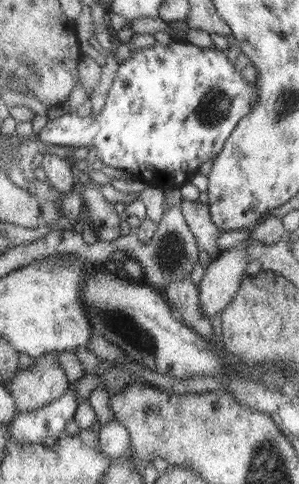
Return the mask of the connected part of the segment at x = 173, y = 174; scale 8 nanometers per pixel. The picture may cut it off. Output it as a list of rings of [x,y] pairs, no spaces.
[[[172,41],[168,45],[157,43],[146,49],[132,50],[129,58],[119,65],[99,113],[81,117],[75,112],[54,112],[38,138],[44,144],[71,148],[93,144],[104,164],[128,171],[133,177],[164,191],[171,190],[191,181],[201,164],[216,159],[241,120],[257,104],[259,87],[255,81],[249,83],[247,78],[243,70],[237,70],[235,63],[227,58],[227,51],[215,46],[199,48],[189,42]]]

